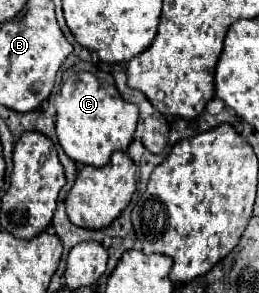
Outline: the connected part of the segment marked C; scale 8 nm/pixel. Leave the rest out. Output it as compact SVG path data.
M71 70L57 92L55 106L57 106L57 138L63 146L65 154L79 162L91 166L105 166L115 150L127 150L133 142L139 110L135 104L125 102L113 84L111 74L95 76L93 72Z

